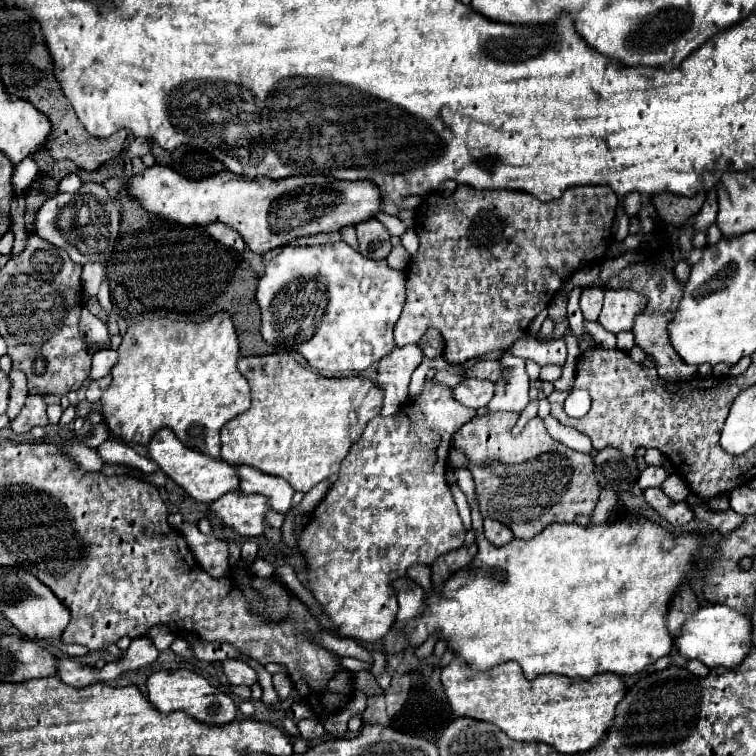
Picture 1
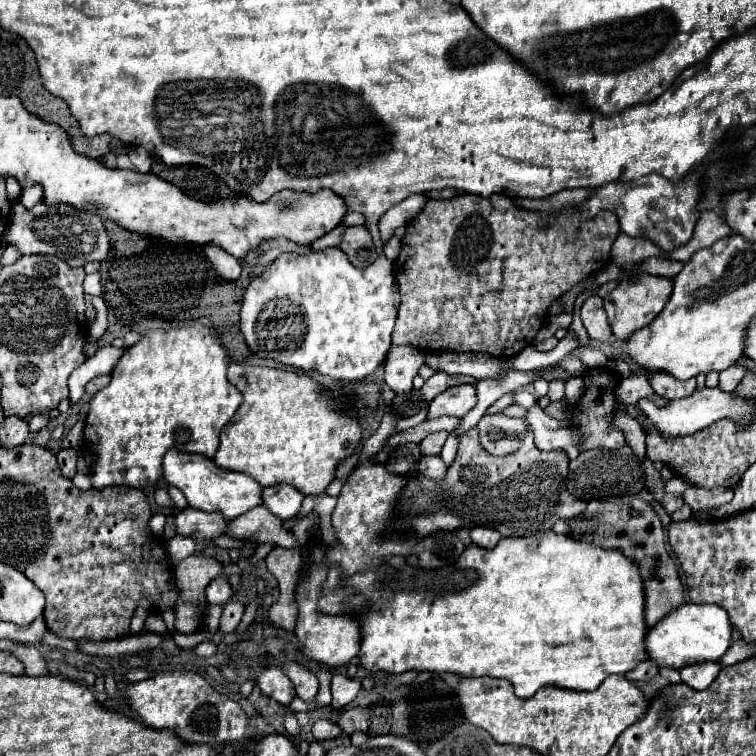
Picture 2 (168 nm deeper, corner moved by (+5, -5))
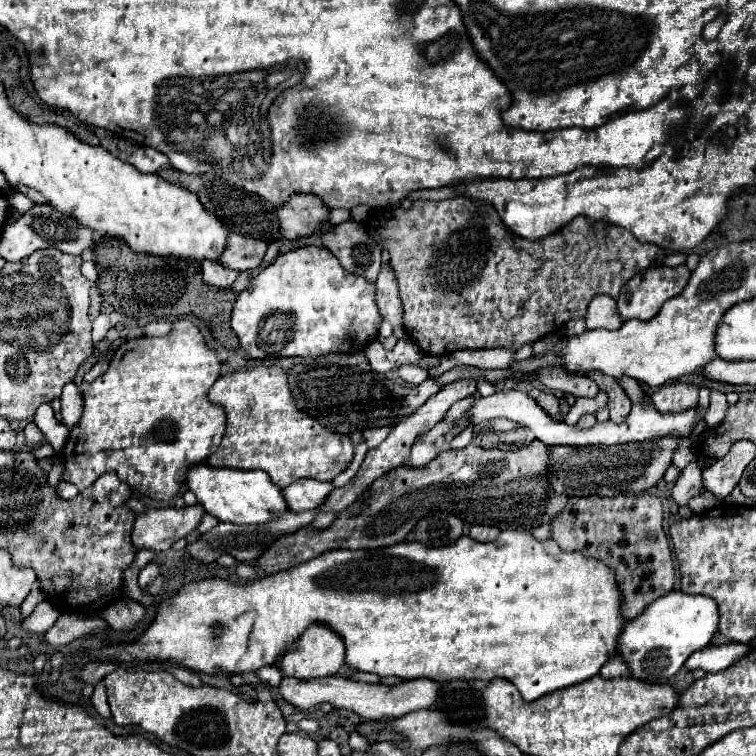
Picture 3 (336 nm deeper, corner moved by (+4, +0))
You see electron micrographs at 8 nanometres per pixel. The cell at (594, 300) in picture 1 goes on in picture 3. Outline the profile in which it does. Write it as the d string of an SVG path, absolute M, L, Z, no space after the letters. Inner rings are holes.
M598 295L590 301L586 311L586 329L618 329L622 323L614 299Z

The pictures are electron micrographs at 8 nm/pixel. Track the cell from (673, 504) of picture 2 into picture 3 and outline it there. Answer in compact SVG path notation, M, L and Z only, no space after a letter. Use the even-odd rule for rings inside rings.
M690 463L686 465L686 469L682 469L680 477L676 479L674 487L672 487L672 499L678 505L688 505L688 501L702 493L702 469L698 469L698 463Z

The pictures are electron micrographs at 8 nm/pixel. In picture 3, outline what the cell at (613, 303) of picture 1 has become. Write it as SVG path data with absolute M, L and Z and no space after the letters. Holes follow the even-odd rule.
M686 265L678 267L650 267L636 273L618 295L620 317L626 319L652 319L662 303L678 295L688 283L690 271Z

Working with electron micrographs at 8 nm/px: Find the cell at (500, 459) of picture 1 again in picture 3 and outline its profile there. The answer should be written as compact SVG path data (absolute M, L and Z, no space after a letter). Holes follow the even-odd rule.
M532 441L530 445L518 449L518 451L500 451L500 449L482 449L468 445L464 449L450 449L442 451L434 461L430 461L424 467L398 467L392 469L390 473L384 473L378 477L378 481L372 483L370 487L370 499L362 509L350 515L348 509L336 515L336 521L328 529L314 529L312 525L298 529L296 533L282 535L264 555L258 559L258 565L268 573L280 573L284 569L290 569L294 565L300 565L308 559L318 557L320 553L328 549L378 549L378 547L390 547L396 543L402 543L406 535L414 529L414 525L432 513L434 509L442 509L448 513L458 515L464 523L484 523L484 525L496 525L500 529L534 529L542 523L550 523L564 507L568 497L566 495L556 495L554 489L550 489L548 483L548 459L550 459L550 447L542 445L540 441ZM540 483L540 493L534 495L532 485Z

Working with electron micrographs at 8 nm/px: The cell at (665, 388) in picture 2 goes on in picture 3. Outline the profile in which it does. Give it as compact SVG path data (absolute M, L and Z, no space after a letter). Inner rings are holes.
M674 383L674 385L662 385L654 395L652 401L658 411L662 413L674 413L690 409L698 403L698 387L690 383Z

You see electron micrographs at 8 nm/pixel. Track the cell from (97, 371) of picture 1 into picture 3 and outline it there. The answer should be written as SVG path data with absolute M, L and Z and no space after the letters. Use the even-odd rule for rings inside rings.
M70 382L64 387L60 401L62 423L64 423L68 429L72 429L72 427L80 421L80 415L82 415L82 397L78 389L76 389L74 382Z

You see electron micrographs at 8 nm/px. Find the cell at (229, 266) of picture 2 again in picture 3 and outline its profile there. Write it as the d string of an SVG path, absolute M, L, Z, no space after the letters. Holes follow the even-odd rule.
M206 259L206 261L202 261L202 275L204 275L204 283L214 285L218 289L228 289L236 281L240 271L226 269L224 265L220 265L220 261Z

